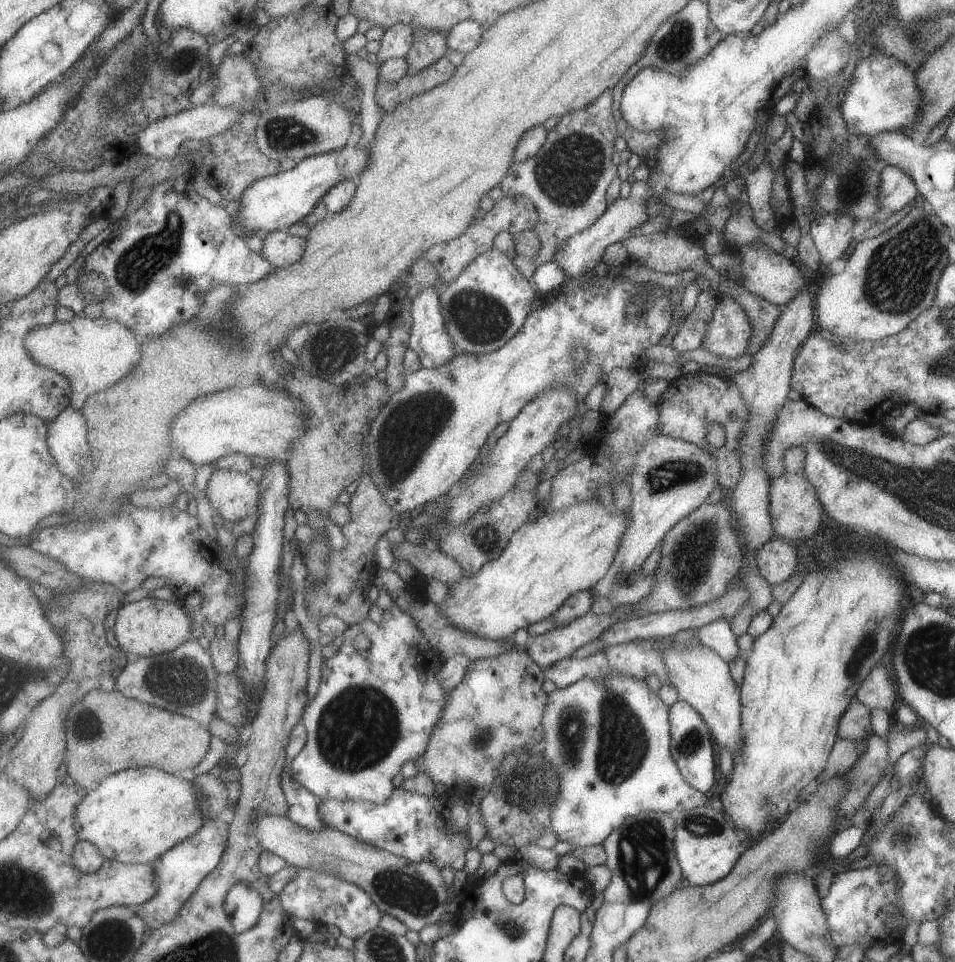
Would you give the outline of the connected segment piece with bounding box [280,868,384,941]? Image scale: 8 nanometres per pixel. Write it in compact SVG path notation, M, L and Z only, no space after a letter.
M302 868L297 872L295 880L280 894L285 910L297 919L313 920L317 924L333 924L342 930L342 934L356 941L363 934L380 926L384 912L375 904L371 895L361 886L351 884L335 874L317 870L317 868Z

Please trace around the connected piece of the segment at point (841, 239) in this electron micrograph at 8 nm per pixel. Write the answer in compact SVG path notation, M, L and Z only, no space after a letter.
M841 212L819 214L811 220L809 236L822 257L822 263L827 265L837 257L841 257L841 253L852 240L853 223L847 214L841 214Z

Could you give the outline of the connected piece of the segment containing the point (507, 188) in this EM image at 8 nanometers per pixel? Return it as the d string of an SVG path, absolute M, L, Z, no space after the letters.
M606 89L599 98L583 106L581 110L567 113L557 126L549 131L545 146L527 162L515 161L505 180L501 181L500 186L505 197L529 196L540 214L540 223L536 228L542 242L540 253L535 258L525 258L518 254L514 260L527 280L533 282L536 270L543 264L553 261L559 248L565 246L569 238L589 228L605 213L607 200L603 200L603 192L607 184L611 182L611 178L615 176L615 164L611 162L611 152L613 152L613 140L617 138L618 127L615 126L616 122L613 120L612 94L612 89Z

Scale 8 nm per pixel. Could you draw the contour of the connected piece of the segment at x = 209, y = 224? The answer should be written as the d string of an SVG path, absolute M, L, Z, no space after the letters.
M190 177L185 190L175 190L172 180L165 180L154 186L149 197L134 212L127 214L125 222L122 222L115 231L96 247L85 258L85 270L87 272L99 272L107 280L107 286L111 290L111 296L107 296L103 302L89 304L83 298L83 292L79 288L79 281L60 288L59 304L67 306L75 312L76 316L85 318L107 318L113 322L120 322L135 331L140 337L161 336L167 330L189 322L196 317L209 290L231 284L234 287L243 287L261 280L267 274L273 274L275 267L259 252L253 252L248 248L245 239L233 232L233 220L231 214L221 204L211 204L193 188L193 180Z

